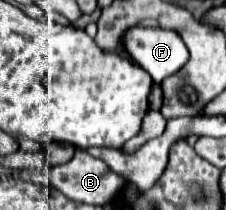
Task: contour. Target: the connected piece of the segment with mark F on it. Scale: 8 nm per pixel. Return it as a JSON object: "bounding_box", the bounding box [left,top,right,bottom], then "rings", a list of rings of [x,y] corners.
{"bounding_box":[125,27,189,83],"rings":[[[133,27],[125,37],[129,55],[153,77],[155,83],[175,75],[175,71],[179,71],[189,59],[189,51],[175,31]]]}

